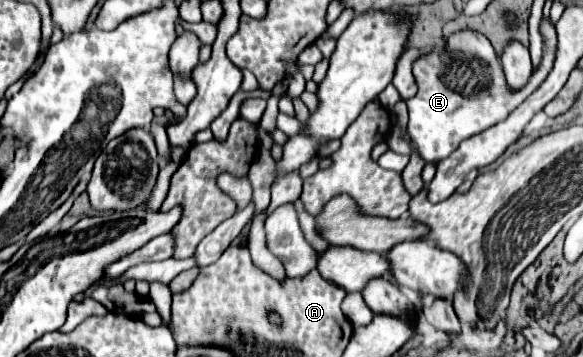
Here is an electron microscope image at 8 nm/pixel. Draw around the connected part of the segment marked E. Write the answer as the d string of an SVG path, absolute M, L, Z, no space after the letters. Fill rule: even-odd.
M550 21L540 23L540 33L544 37L544 45L548 45L548 51L544 51L542 65L538 67L538 71L532 73L530 83L526 83L522 91L510 91L506 87L500 59L490 47L490 41L476 31L468 33L464 39L460 37L462 51L454 51L454 45L458 43L454 43L454 35L452 35L448 39L448 47L442 53L426 55L414 63L414 79L416 79L418 92L408 99L408 113L410 113L408 137L410 137L412 151L418 153L424 159L424 163L436 165L440 159L448 157L454 149L458 149L462 139L468 139L470 135L476 135L482 129L494 125L494 117L498 123L498 115L500 121L506 119L506 115L514 111L514 107L518 107L522 99L526 99L534 89L538 89L538 85L546 79L554 63L554 51L556 51L556 35ZM444 75L450 75L450 81L444 81Z

